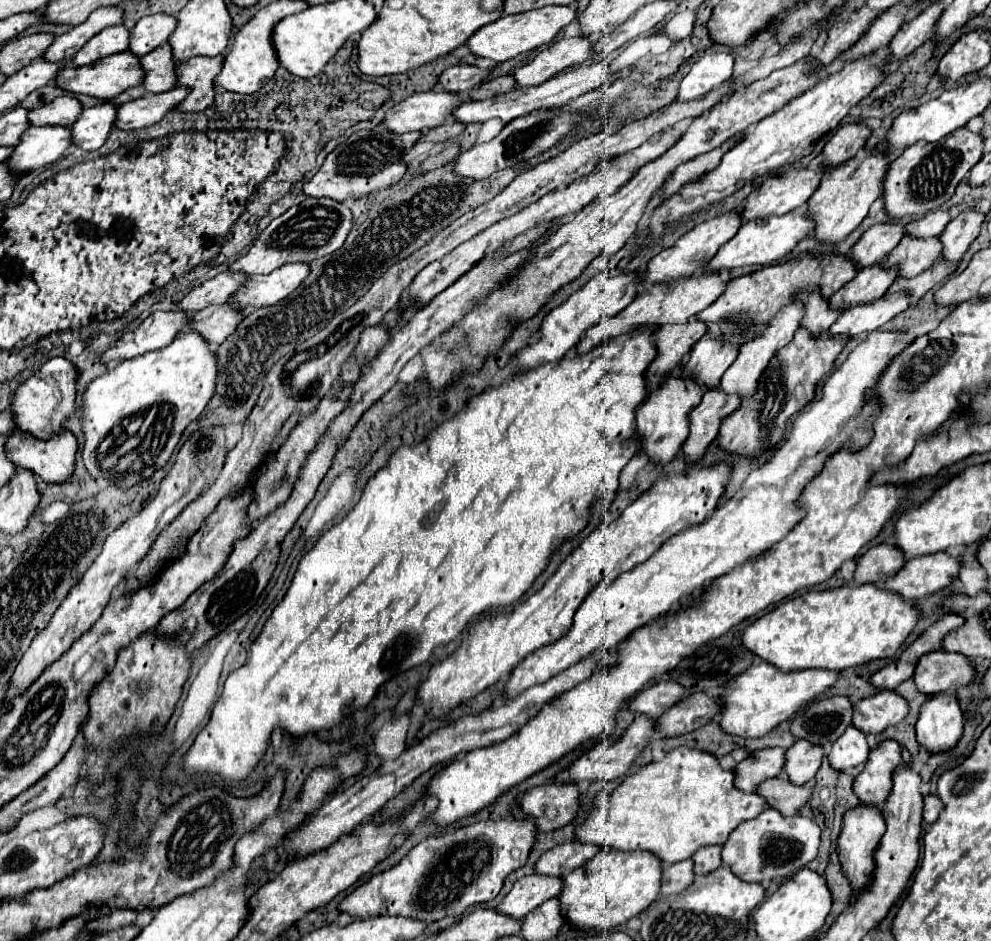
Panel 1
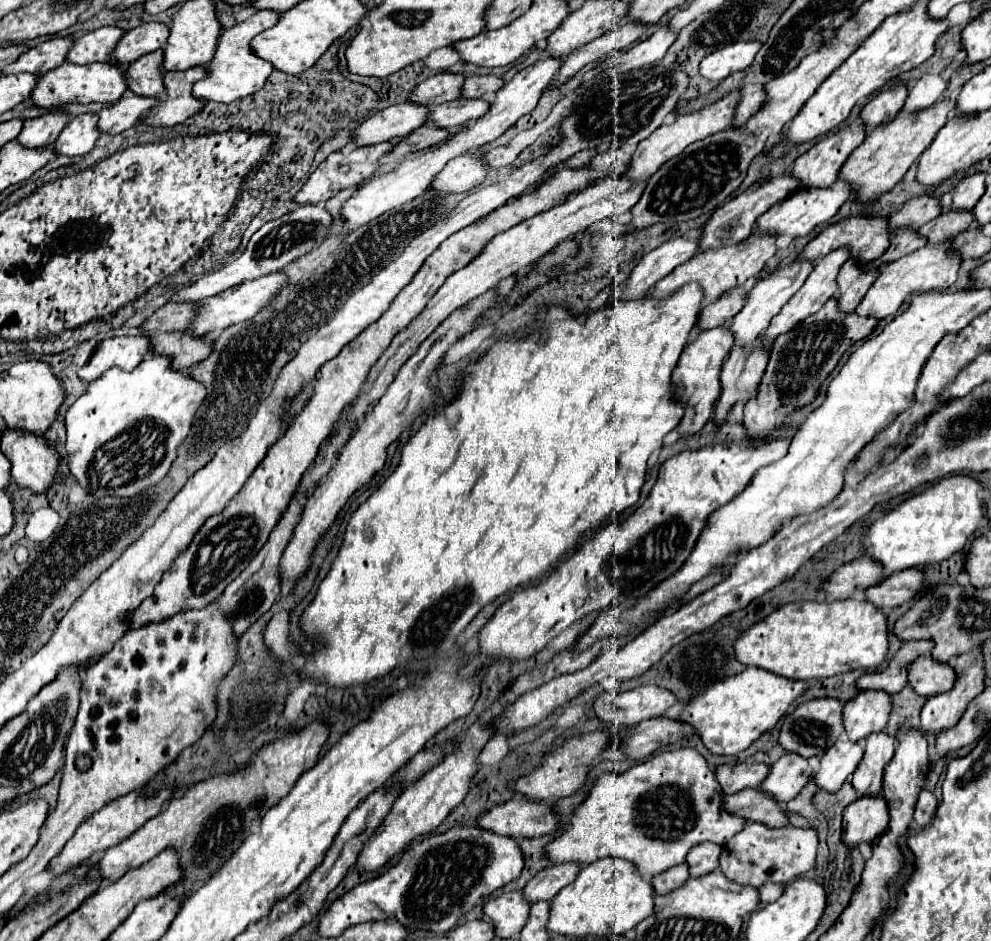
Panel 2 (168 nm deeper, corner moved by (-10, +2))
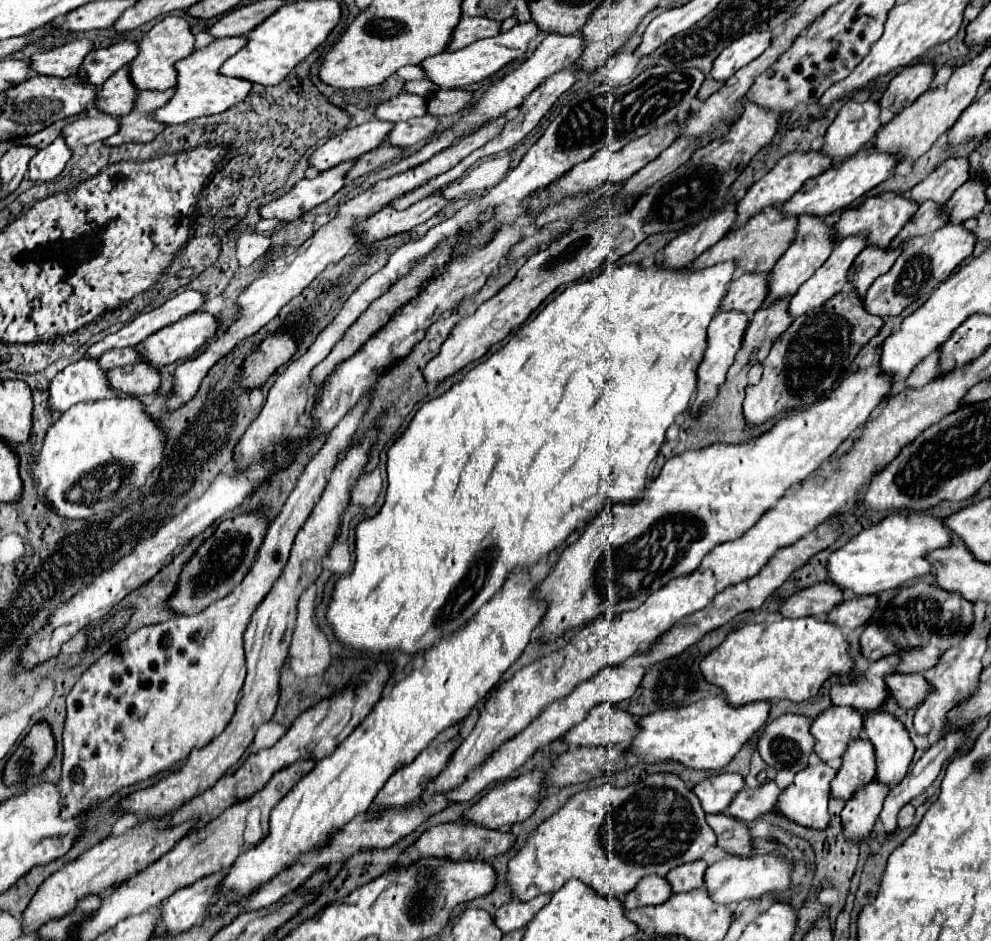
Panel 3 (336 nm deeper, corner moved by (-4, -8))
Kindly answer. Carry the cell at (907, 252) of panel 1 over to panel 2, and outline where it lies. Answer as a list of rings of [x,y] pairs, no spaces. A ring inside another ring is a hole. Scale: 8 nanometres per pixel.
[[[947,211],[925,223],[919,231],[929,239],[929,243],[939,243],[947,237],[955,237],[959,231],[965,231],[965,227],[971,227],[973,219],[973,211]]]

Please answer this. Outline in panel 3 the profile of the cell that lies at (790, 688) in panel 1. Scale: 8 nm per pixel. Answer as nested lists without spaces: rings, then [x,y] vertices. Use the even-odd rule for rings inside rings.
[[[715,695],[695,705],[681,709],[663,709],[639,719],[641,733],[631,741],[633,753],[645,755],[645,763],[659,759],[675,759],[691,769],[721,769],[741,751],[741,747],[767,723],[771,701],[757,701],[751,705],[727,705],[723,695]]]

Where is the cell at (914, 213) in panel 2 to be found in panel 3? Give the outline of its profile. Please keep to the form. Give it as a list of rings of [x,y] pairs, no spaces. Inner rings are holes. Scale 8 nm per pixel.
[[[949,157],[941,167],[937,167],[925,181],[915,185],[911,189],[911,201],[915,205],[921,205],[923,201],[933,201],[937,205],[943,205],[949,201],[955,189],[967,181],[967,159],[955,159]]]

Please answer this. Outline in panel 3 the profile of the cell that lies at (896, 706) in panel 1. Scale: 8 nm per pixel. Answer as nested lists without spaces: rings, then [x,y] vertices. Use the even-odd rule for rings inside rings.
[[[831,707],[821,713],[813,725],[815,753],[823,761],[839,759],[847,751],[851,739],[859,739],[863,733],[863,713],[851,707]]]

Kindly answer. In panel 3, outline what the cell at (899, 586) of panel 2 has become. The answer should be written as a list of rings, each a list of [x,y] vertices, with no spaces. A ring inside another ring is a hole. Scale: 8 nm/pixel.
[[[877,595],[851,597],[851,599],[845,599],[841,605],[837,605],[833,611],[829,611],[829,621],[839,625],[839,627],[857,629],[873,617],[877,607],[879,607],[879,597]]]

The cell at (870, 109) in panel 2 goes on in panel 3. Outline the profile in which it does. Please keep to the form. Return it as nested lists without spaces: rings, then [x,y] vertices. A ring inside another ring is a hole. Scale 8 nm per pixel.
[[[919,61],[911,67],[905,67],[891,79],[887,91],[879,101],[879,107],[899,113],[903,107],[911,105],[921,93],[925,93],[931,81],[933,81],[931,61]]]

